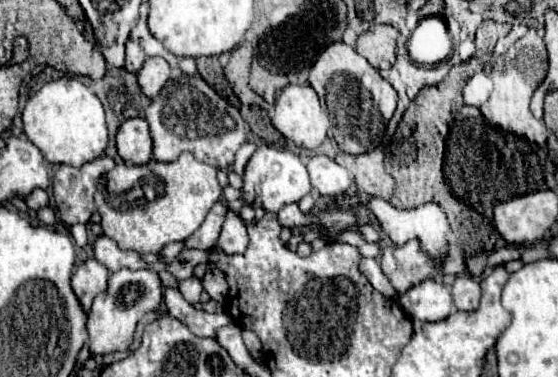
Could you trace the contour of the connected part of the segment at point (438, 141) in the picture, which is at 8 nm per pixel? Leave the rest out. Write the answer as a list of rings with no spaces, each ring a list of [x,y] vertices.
[[[470,59],[462,65],[454,65],[450,73],[444,77],[444,81],[430,85],[428,89],[422,89],[416,99],[410,103],[408,111],[404,113],[396,137],[388,149],[388,159],[386,159],[386,171],[396,179],[396,191],[390,199],[392,205],[400,209],[410,209],[424,205],[428,201],[436,201],[448,215],[448,221],[454,229],[454,233],[468,245],[466,249],[482,249],[480,245],[488,243],[488,237],[492,233],[492,225],[486,219],[470,219],[470,207],[460,203],[452,193],[448,191],[444,183],[444,173],[442,173],[442,159],[444,159],[444,139],[448,135],[448,129],[454,121],[454,115],[458,113],[462,101],[462,89],[466,81],[474,75],[478,69],[478,59]]]

